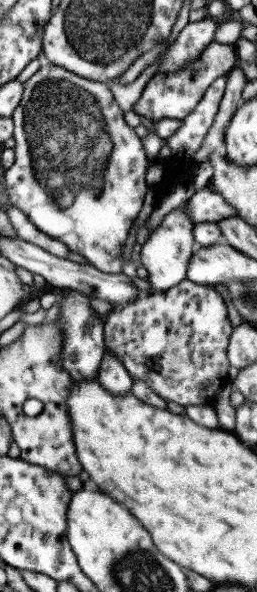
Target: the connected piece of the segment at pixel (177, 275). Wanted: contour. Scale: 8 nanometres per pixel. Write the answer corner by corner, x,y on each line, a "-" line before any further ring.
182,202
174,210
168,212
166,216
163,216
163,221
151,232
150,235
148,235
147,240
141,244
138,258
140,258
140,264
142,264
142,268
146,271
146,279
151,290
151,292
146,292
145,294
168,290
176,283
182,282
182,280
185,279
186,267
190,255
195,251
195,249
200,247
199,244
193,239
191,233
193,222
189,220
188,215
185,213
185,210
183,210
184,205
185,202

